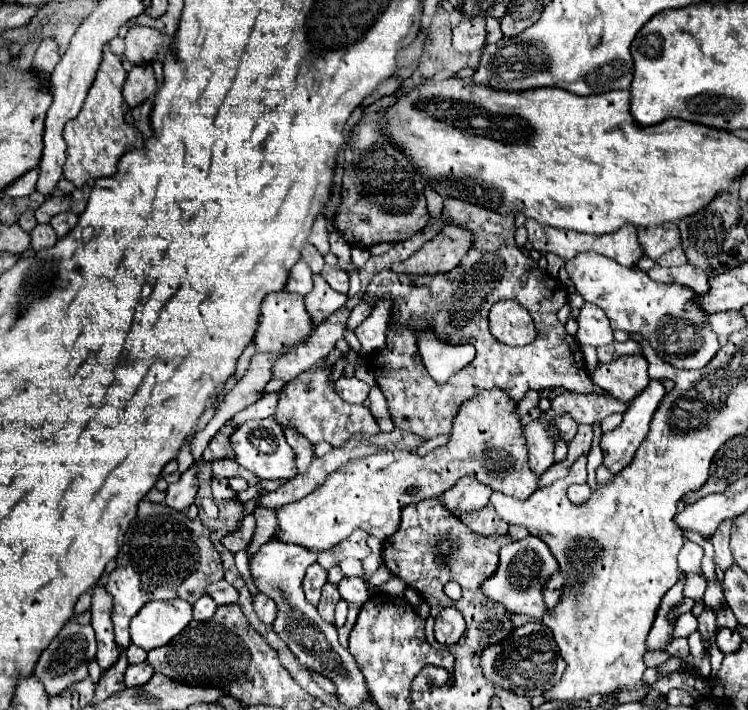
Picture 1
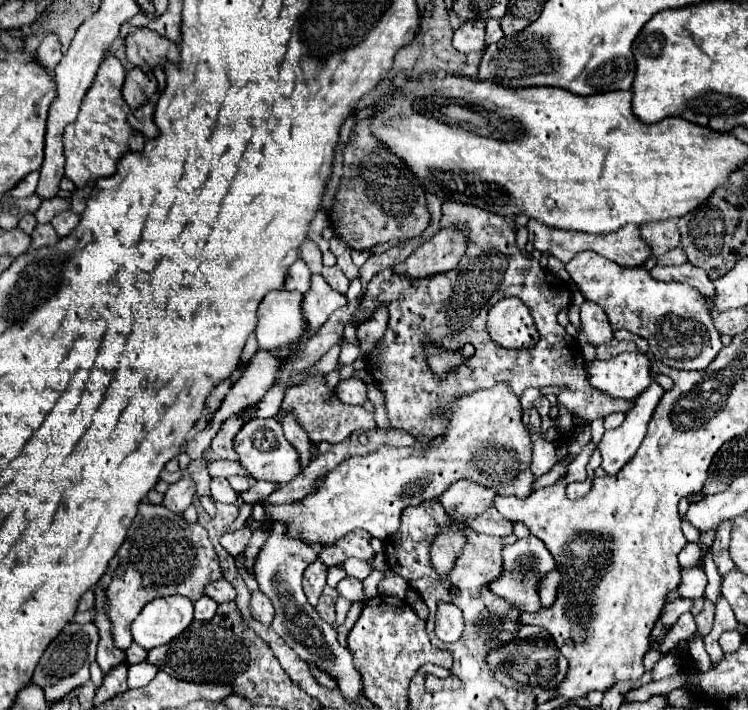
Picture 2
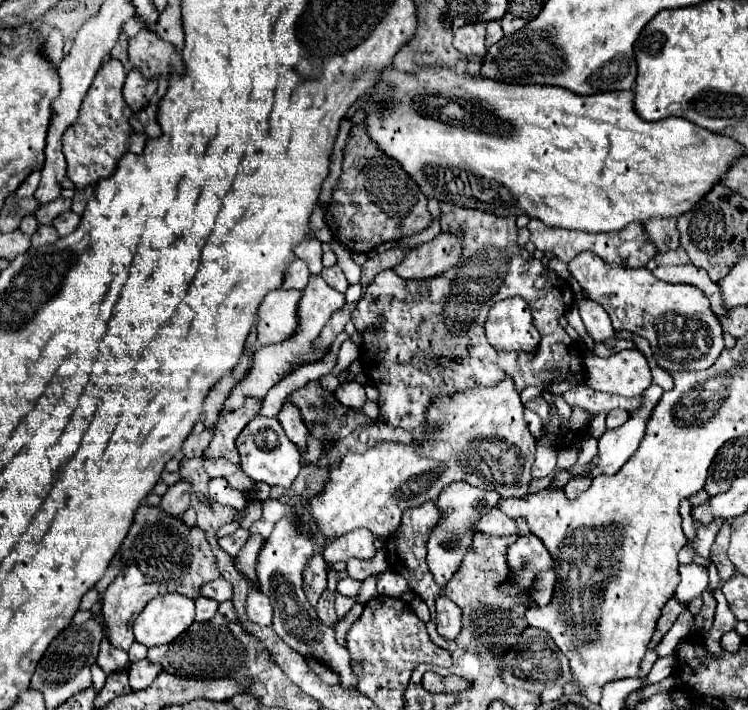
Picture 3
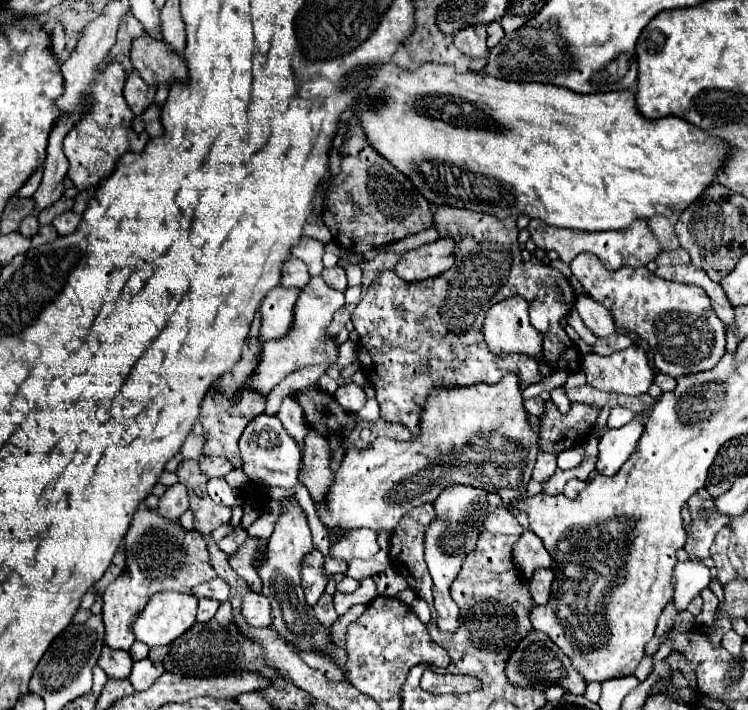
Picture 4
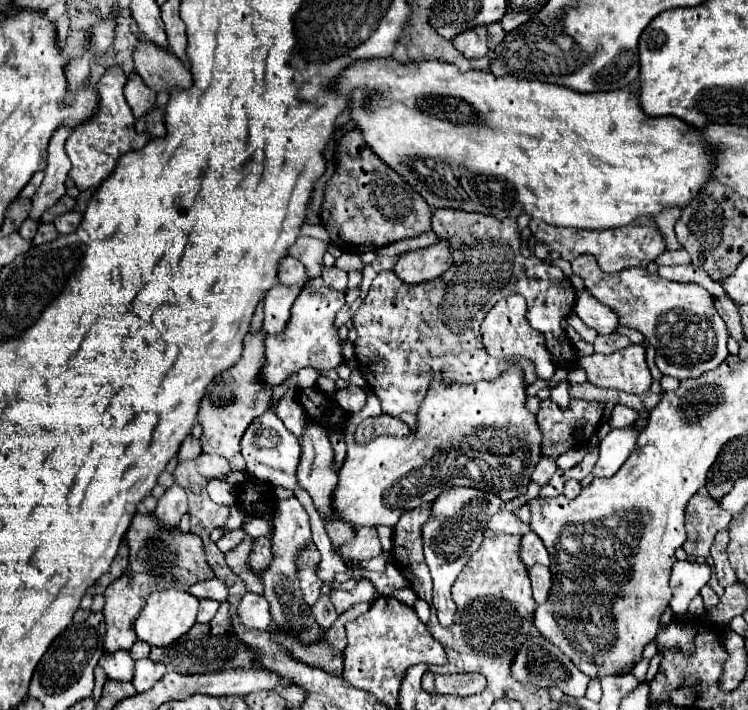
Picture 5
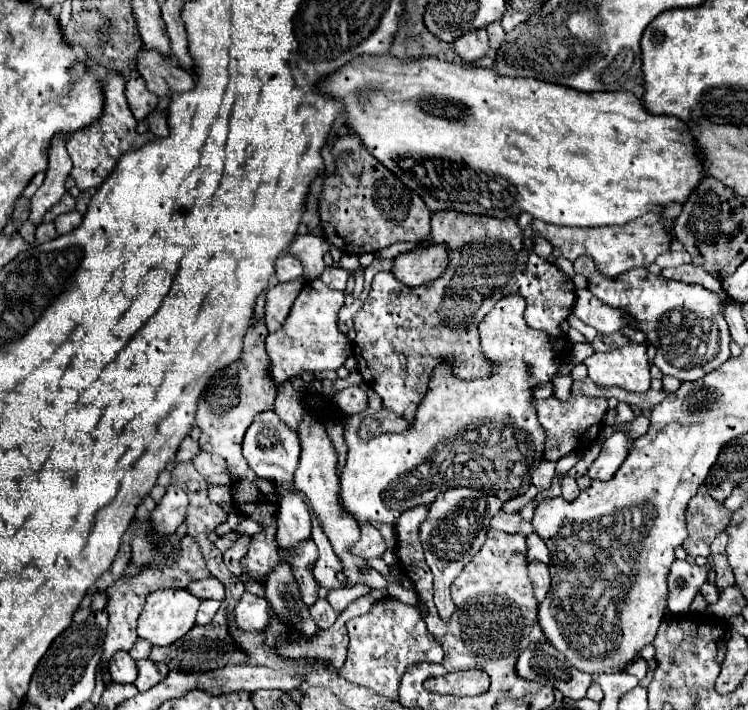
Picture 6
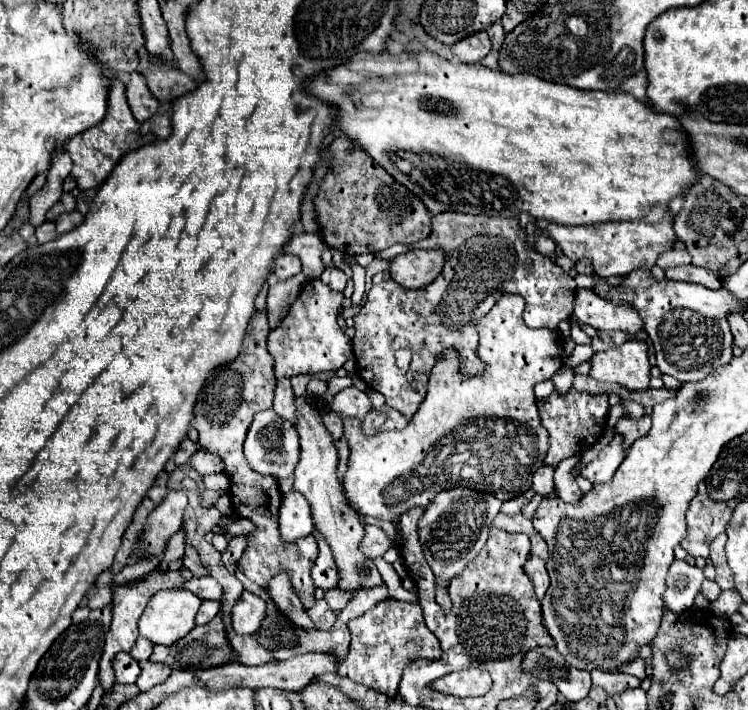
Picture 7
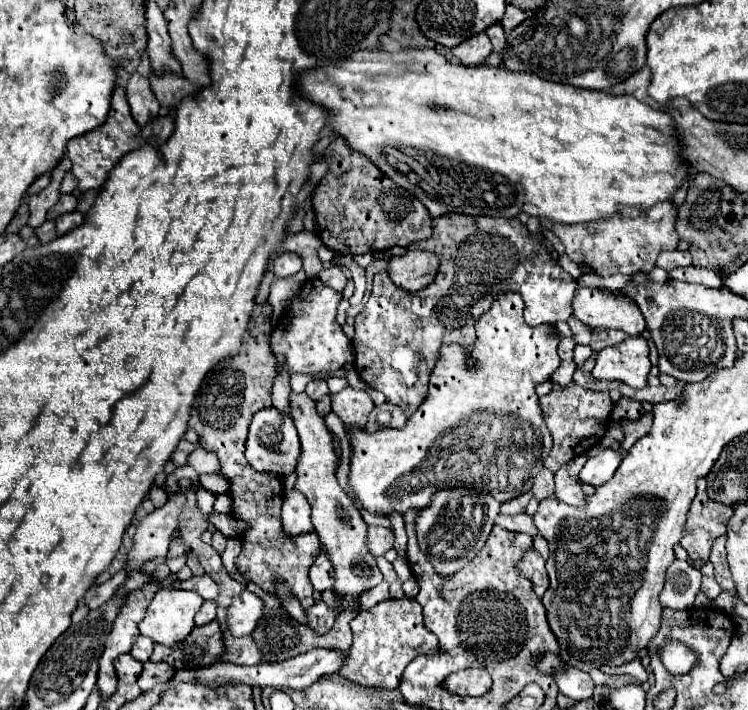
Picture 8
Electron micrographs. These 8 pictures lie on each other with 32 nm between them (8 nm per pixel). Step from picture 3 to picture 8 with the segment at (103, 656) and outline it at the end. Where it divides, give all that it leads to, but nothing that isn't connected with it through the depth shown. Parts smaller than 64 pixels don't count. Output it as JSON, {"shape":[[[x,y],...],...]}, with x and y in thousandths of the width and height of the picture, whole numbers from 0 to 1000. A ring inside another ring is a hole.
{"shape":[[[160,921],[152,932],[152,941],[158,949],[158,961],[166,963],[179,963],[184,958],[184,949],[190,946],[190,935],[179,930],[174,921]]]}

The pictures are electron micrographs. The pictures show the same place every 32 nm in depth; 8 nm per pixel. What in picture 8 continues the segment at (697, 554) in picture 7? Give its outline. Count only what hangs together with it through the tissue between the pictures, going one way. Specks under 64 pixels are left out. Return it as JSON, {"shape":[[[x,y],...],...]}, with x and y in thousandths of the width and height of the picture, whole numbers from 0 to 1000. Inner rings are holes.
{"shape":[[[933,676],[933,696],[920,718],[917,746],[909,766],[920,775],[925,789],[947,789],[952,763],[971,752],[971,738],[979,730],[979,715],[960,710],[944,696],[944,676]]]}

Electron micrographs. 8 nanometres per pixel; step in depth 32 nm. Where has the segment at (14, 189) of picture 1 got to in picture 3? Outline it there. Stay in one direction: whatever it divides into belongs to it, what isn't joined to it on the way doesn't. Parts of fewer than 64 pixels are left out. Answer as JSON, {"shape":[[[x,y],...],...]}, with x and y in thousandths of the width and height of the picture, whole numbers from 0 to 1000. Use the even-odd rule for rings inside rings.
{"shape":[[[43,242],[43,245],[29,256],[29,262],[24,262],[24,268],[21,268],[19,273],[21,273],[24,279],[37,279],[37,276],[43,276],[43,273],[48,270],[51,256],[53,256],[53,242]]]}

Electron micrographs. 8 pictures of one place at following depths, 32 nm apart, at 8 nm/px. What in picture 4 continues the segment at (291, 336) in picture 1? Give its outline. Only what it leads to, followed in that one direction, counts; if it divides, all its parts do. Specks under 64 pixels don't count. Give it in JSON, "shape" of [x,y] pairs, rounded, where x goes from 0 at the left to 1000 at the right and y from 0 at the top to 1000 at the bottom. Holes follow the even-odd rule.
{"shape":[[[369,403],[361,408],[348,431],[350,456],[348,456],[348,482],[380,476],[393,459],[393,428],[401,417],[398,406]]]}

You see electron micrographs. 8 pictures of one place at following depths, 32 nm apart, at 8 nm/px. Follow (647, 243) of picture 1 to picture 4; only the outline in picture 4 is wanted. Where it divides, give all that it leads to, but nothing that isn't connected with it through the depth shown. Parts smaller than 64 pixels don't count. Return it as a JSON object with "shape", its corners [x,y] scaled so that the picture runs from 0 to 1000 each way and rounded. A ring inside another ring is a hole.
{"shape":[[[898,301],[898,304],[877,304],[877,307],[869,307],[869,310],[866,310],[869,327],[877,332],[877,338],[882,341],[882,346],[885,346],[888,355],[904,352],[904,349],[909,346],[906,330],[904,330],[904,324],[901,324],[904,310],[906,310],[904,301]]]}

